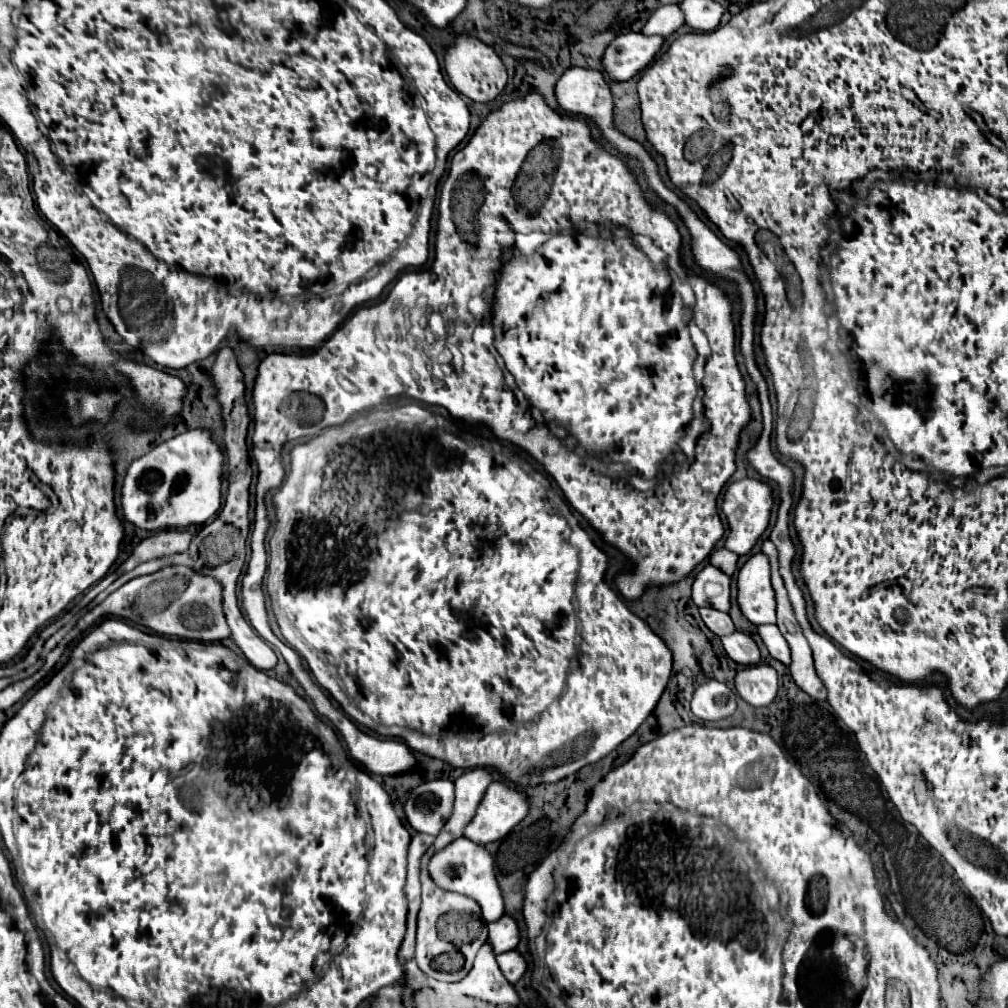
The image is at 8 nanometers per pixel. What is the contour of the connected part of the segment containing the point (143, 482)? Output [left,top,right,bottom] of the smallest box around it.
[121,429,225,531]

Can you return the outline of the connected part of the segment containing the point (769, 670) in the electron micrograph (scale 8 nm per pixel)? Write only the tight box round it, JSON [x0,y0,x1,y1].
[735,665,779,707]

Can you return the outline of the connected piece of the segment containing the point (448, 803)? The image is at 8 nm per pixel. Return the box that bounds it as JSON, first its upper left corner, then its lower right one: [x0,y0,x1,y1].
[405,779,455,835]

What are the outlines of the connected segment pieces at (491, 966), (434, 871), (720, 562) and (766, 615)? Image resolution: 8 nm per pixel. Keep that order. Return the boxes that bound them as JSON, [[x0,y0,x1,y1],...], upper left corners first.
[[451,943,521,1007],[429,837,505,921],[709,549,739,575],[737,553,777,625]]

